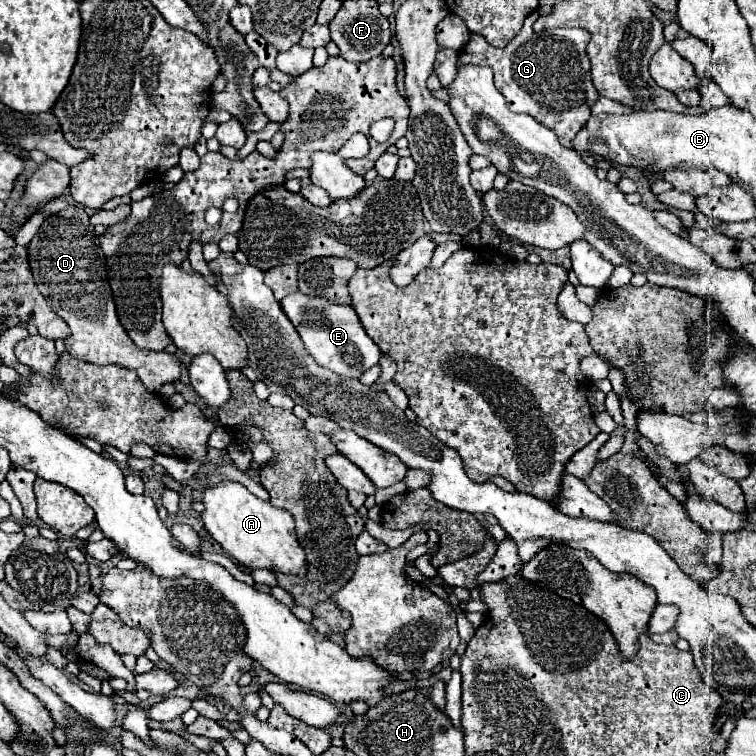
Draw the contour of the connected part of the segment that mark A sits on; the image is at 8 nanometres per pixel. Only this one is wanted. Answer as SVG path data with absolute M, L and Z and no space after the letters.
M238 482L208 484L202 490L204 512L200 514L204 530L246 568L268 568L286 574L306 572L306 556L294 532L294 518L284 508L274 508L270 502L256 498Z

